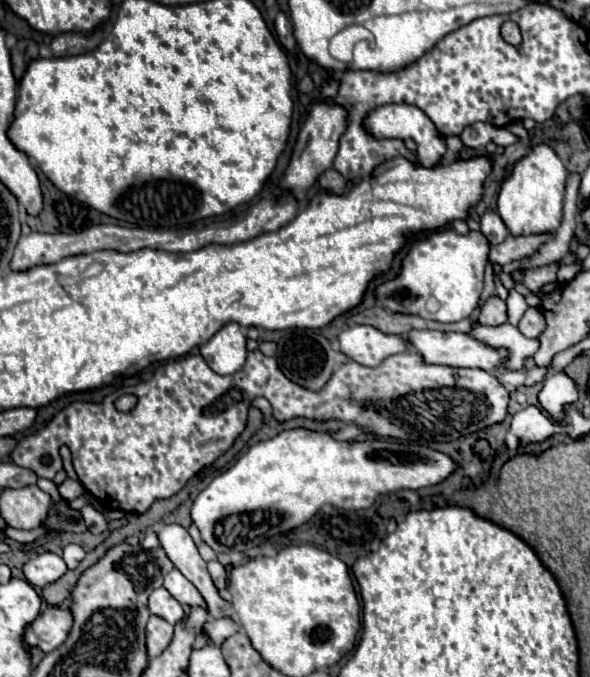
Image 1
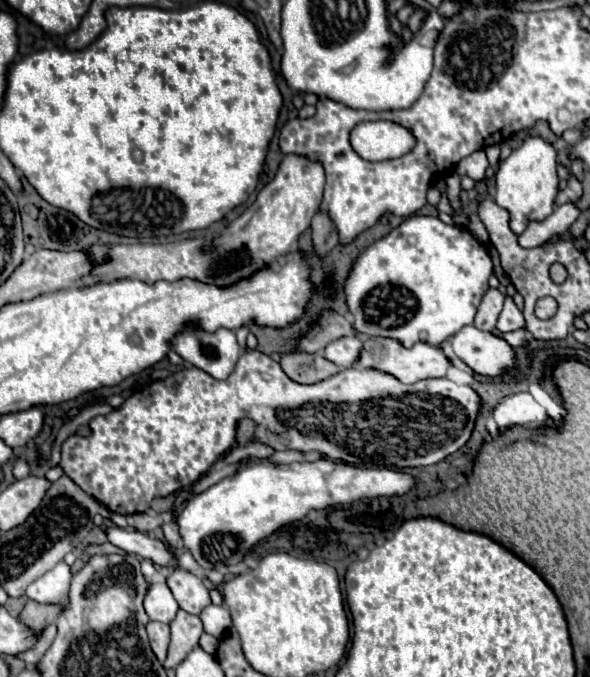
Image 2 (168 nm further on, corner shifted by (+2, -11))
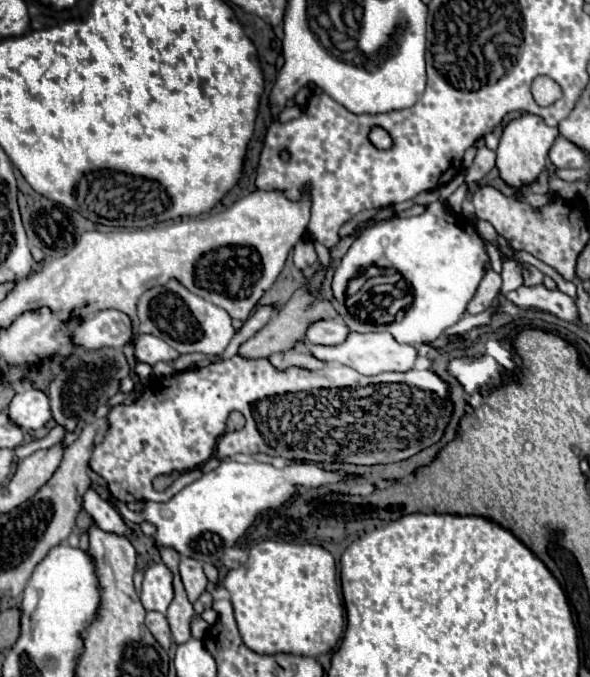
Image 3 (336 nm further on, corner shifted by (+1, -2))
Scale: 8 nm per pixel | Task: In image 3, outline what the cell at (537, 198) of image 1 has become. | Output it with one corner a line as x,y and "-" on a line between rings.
523,113
519,119
509,121
503,129
503,135
497,147
497,169
501,179
509,183
513,189
521,189
527,183
533,183
537,175
545,169
547,153
557,135
559,135
557,127
545,125
545,121
533,113

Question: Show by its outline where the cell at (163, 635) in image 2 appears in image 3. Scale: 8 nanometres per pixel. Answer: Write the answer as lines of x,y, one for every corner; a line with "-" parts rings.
151,611
151,613
147,613
145,623
147,623
149,631
153,633
153,637
157,639
157,643
163,649
169,649
169,645
171,645
171,631
169,631
169,623
167,623
165,615
157,613
157,611

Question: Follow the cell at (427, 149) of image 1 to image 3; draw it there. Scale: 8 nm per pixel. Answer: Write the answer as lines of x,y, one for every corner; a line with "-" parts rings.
375,127
371,133
369,133
369,139
371,143
377,147
377,149
389,149
393,145
393,141
389,139
389,135
385,135
385,131
381,131
379,127

